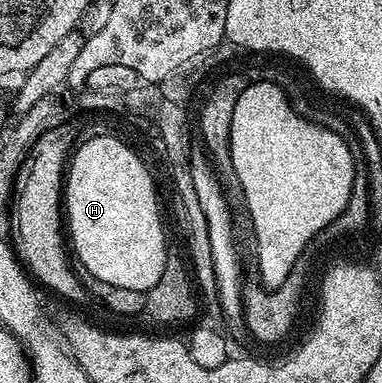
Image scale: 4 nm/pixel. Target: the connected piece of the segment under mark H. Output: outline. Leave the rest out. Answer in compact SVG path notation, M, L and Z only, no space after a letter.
M120 135L114 140L93 140L93 144L81 148L81 156L77 156L77 164L73 164L73 184L69 184L69 212L73 212L73 239L77 239L77 251L81 252L81 260L97 272L99 282L147 293L162 277L165 260L161 255L153 191L155 185L144 161L136 151L129 152Z

